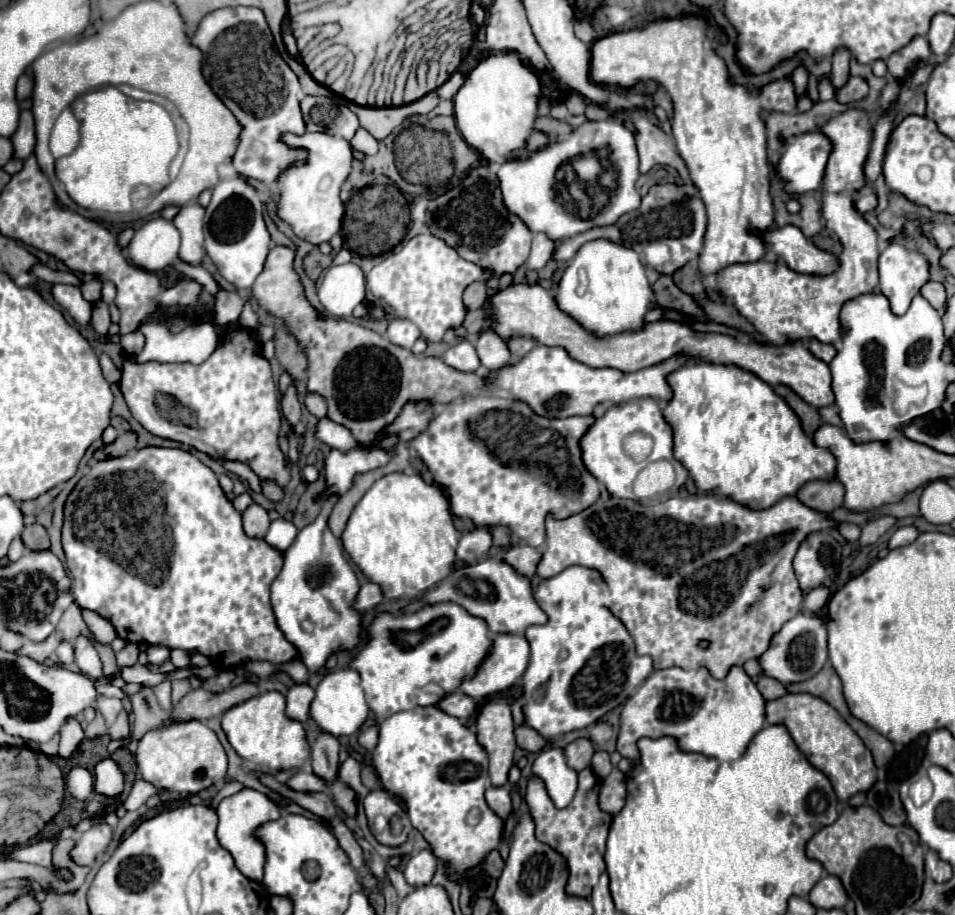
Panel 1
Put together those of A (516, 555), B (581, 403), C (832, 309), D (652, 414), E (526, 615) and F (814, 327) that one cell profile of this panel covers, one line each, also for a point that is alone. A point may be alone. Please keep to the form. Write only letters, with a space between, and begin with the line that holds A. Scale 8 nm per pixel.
A
B
C F
D
E

